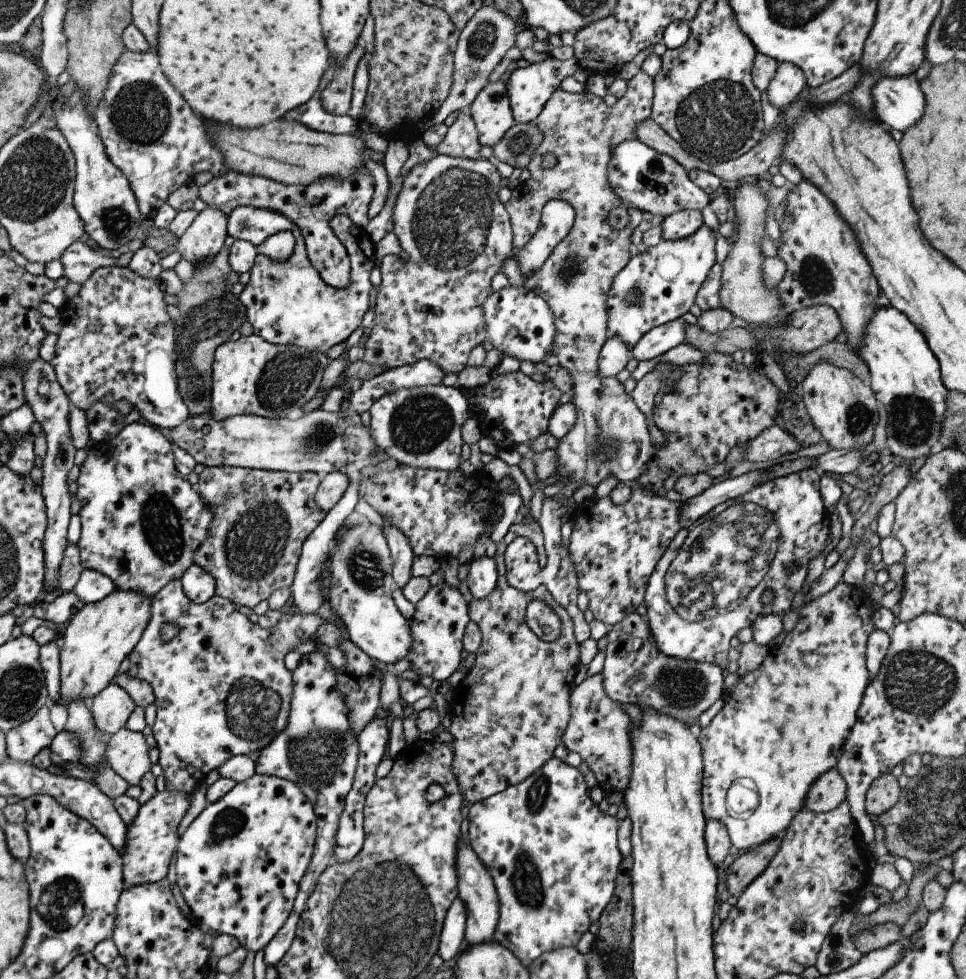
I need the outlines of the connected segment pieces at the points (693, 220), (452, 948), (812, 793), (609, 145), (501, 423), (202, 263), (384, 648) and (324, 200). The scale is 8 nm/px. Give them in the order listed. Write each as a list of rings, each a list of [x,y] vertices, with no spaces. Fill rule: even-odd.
[[[683,209],[663,218],[659,224],[661,238],[666,241],[676,241],[691,236],[701,227],[701,213],[697,210]]]
[[[457,897],[447,909],[440,930],[436,953],[443,962],[450,960],[457,952],[463,950],[465,945],[463,940],[466,918],[465,904]]]
[[[835,767],[824,772],[807,788],[803,808],[813,813],[824,813],[845,799],[845,781]]]
[[[639,70],[632,78],[626,80],[625,94],[609,107],[595,95],[569,93],[561,88],[553,91],[534,120],[542,133],[542,141],[535,148],[531,160],[527,162],[526,168],[530,177],[524,182],[518,182],[510,192],[510,198],[503,204],[510,220],[513,250],[503,260],[499,272],[505,275],[509,285],[523,286],[525,290],[531,290],[549,306],[549,310],[555,318],[553,324],[557,330],[551,350],[549,350],[551,362],[556,363],[559,368],[565,368],[573,380],[570,403],[577,408],[577,420],[571,426],[571,430],[567,430],[567,435],[563,436],[561,440],[557,440],[557,446],[553,448],[557,456],[557,468],[555,468],[553,476],[571,476],[571,482],[577,483],[576,489],[585,485],[596,488],[606,477],[614,477],[617,482],[627,484],[645,472],[645,464],[653,457],[654,443],[651,442],[651,436],[647,430],[646,416],[635,406],[630,394],[623,390],[623,384],[615,376],[601,378],[597,374],[599,351],[606,339],[605,331],[607,330],[605,298],[611,288],[611,282],[630,259],[627,251],[627,246],[631,243],[629,236],[631,236],[633,228],[639,224],[642,214],[637,208],[628,208],[626,212],[629,219],[622,229],[614,230],[609,226],[607,222],[609,210],[622,206],[622,202],[609,188],[607,164],[611,158],[611,150],[625,140],[633,140],[635,126],[650,118],[652,90],[650,76]],[[547,153],[554,155],[555,164],[551,168],[541,168],[542,156]],[[549,200],[563,200],[571,206],[574,212],[573,224],[565,238],[551,250],[551,254],[547,256],[543,266],[539,270],[535,270],[531,276],[523,278],[521,270],[515,262],[515,253],[525,246],[525,243],[537,230],[540,210]]]
[[[519,370],[513,374],[493,372],[486,384],[469,388],[463,392],[467,404],[476,411],[476,414],[471,417],[477,422],[483,436],[495,439],[499,450],[512,450],[515,445],[534,440],[539,434],[546,432],[549,416],[553,414],[553,410],[557,408],[559,398],[561,398],[561,392],[557,388],[553,388],[551,381],[536,382]]]
[[[223,245],[215,256],[206,256],[193,264],[189,282],[182,282],[183,290],[177,292],[179,317],[173,321],[175,334],[176,374],[178,391],[190,415],[211,414],[212,358],[215,348],[229,339],[245,322],[243,305],[236,295],[225,290],[228,282],[225,274],[230,266],[227,262],[228,246]]]
[[[359,523],[355,526],[337,528],[330,543],[329,594],[327,604],[337,614],[347,630],[347,638],[369,658],[388,666],[401,660],[411,648],[409,623],[400,613],[393,599],[391,588],[392,560],[379,526]]]
[[[364,165],[349,178],[331,178],[325,176],[316,183],[307,186],[286,185],[269,180],[261,176],[251,176],[235,171],[225,172],[214,176],[203,186],[198,187],[197,196],[209,208],[215,208],[228,216],[237,206],[253,206],[253,208],[267,208],[283,214],[291,220],[304,240],[304,248],[311,266],[317,271],[321,280],[327,286],[340,289],[349,286],[350,264],[343,244],[336,240],[335,234],[329,228],[329,220],[335,215],[348,216],[353,223],[365,226],[367,206],[373,192],[373,177]]]

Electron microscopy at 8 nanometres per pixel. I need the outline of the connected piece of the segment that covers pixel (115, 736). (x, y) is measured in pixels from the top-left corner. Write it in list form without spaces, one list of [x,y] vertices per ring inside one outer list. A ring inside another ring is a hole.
[[[123,727],[108,735],[105,741],[105,762],[128,785],[138,785],[151,766],[147,757],[150,747],[144,735],[145,732]]]

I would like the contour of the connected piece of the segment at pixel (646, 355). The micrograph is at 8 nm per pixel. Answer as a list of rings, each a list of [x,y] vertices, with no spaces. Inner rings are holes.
[[[679,317],[645,332],[641,339],[635,342],[635,346],[629,348],[630,358],[641,362],[667,352],[686,338],[685,326],[686,323]]]

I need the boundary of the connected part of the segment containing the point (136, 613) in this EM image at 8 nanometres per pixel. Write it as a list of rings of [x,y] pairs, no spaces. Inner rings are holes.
[[[113,590],[99,602],[87,603],[60,628],[59,702],[67,708],[73,700],[89,702],[116,676],[117,668],[147,626],[151,598],[131,590]]]

